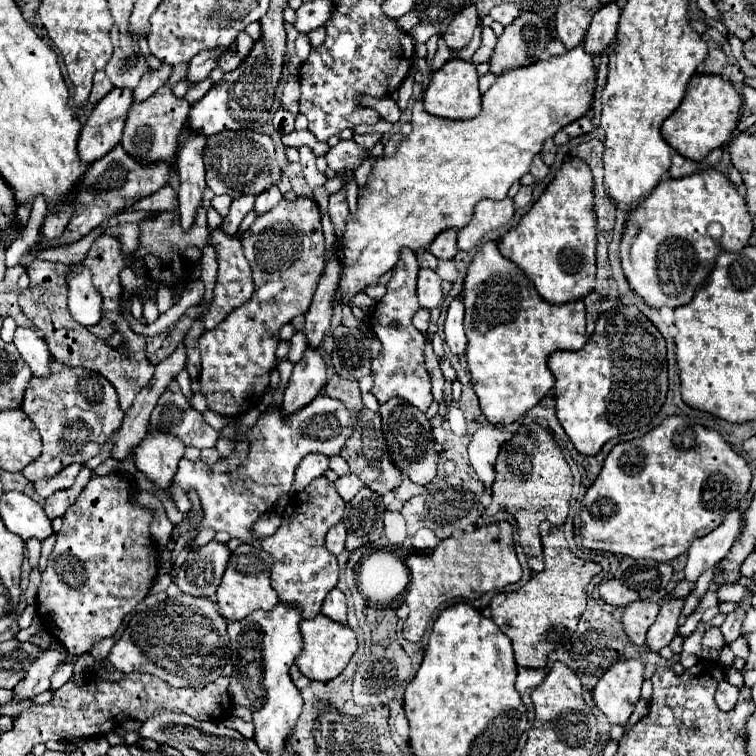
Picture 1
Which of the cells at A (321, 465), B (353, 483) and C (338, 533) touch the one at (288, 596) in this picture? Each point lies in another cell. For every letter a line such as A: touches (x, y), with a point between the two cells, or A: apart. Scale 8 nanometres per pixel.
A: touches (307, 485)
B: touches (338, 492)
C: touches (325, 539)

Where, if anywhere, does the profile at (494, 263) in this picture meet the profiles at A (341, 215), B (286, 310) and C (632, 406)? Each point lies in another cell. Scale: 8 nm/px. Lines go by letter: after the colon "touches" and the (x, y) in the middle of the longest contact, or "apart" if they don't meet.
A: apart
B: apart
C: touches (555, 351)

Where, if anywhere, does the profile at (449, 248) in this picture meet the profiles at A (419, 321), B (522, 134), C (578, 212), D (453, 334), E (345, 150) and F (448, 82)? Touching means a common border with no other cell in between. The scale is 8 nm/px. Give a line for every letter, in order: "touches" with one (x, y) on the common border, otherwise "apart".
A: apart
B: touches (440, 233)
C: apart
D: apart
E: apart
F: apart

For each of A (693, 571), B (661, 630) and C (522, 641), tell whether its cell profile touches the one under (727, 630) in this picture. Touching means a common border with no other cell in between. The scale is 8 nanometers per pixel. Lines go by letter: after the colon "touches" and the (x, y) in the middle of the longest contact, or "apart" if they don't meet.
A: apart
B: apart
C: apart

